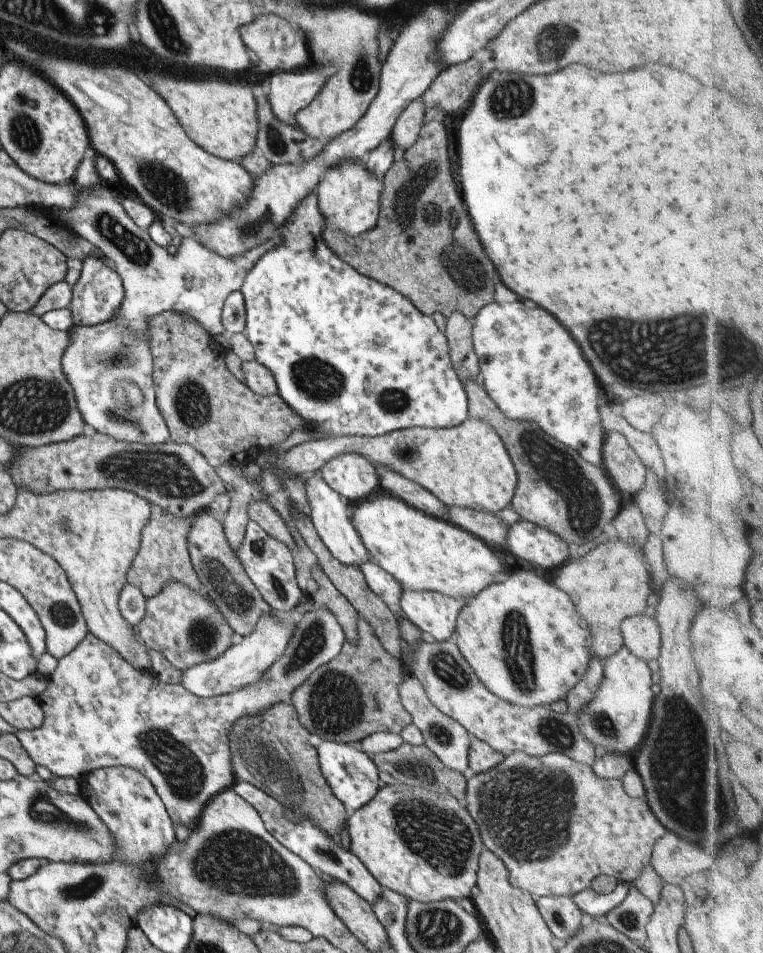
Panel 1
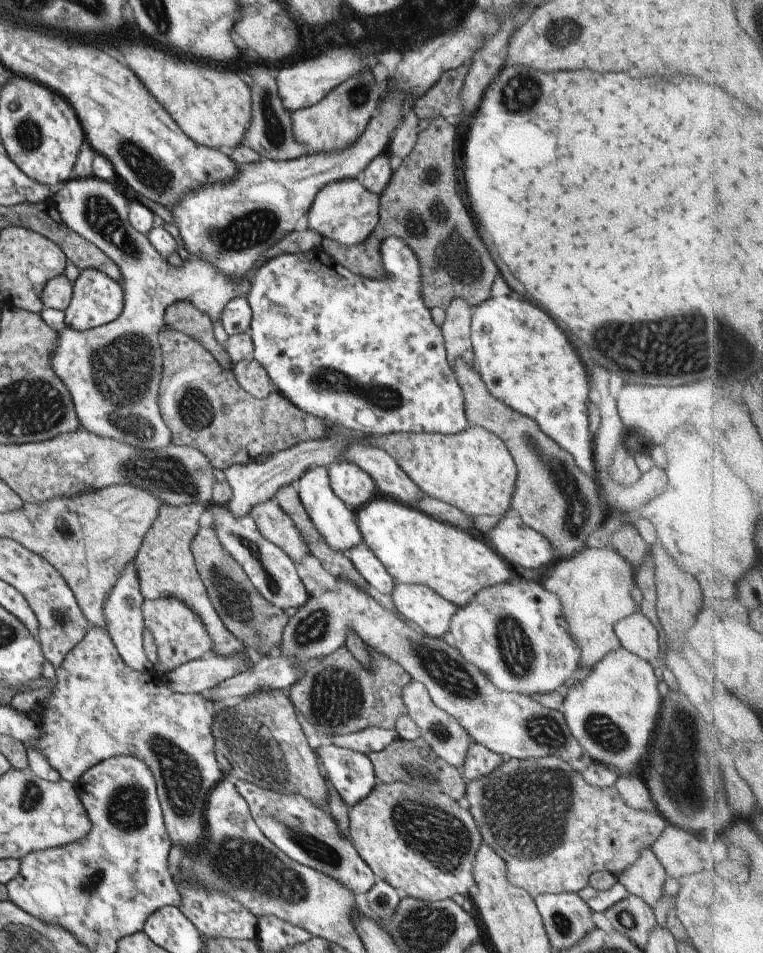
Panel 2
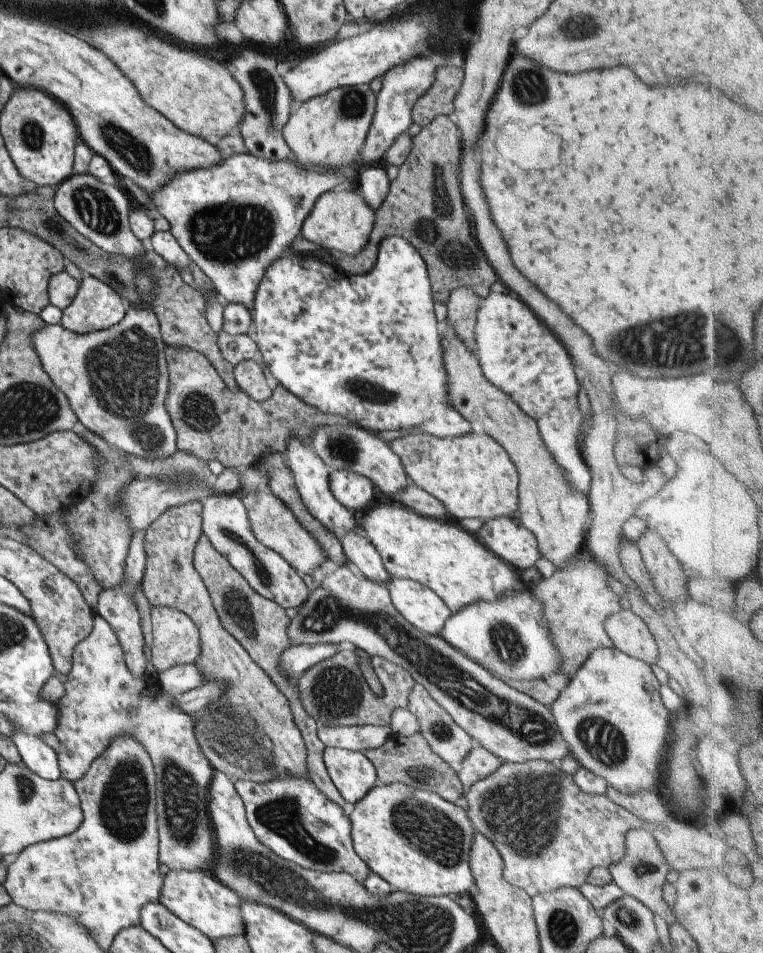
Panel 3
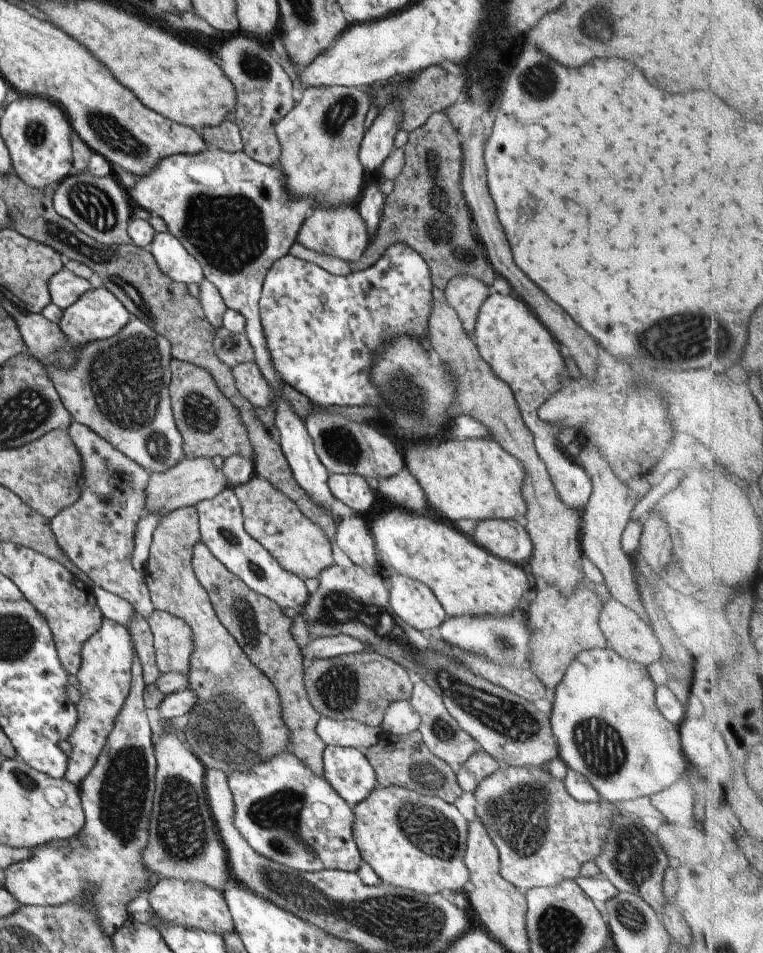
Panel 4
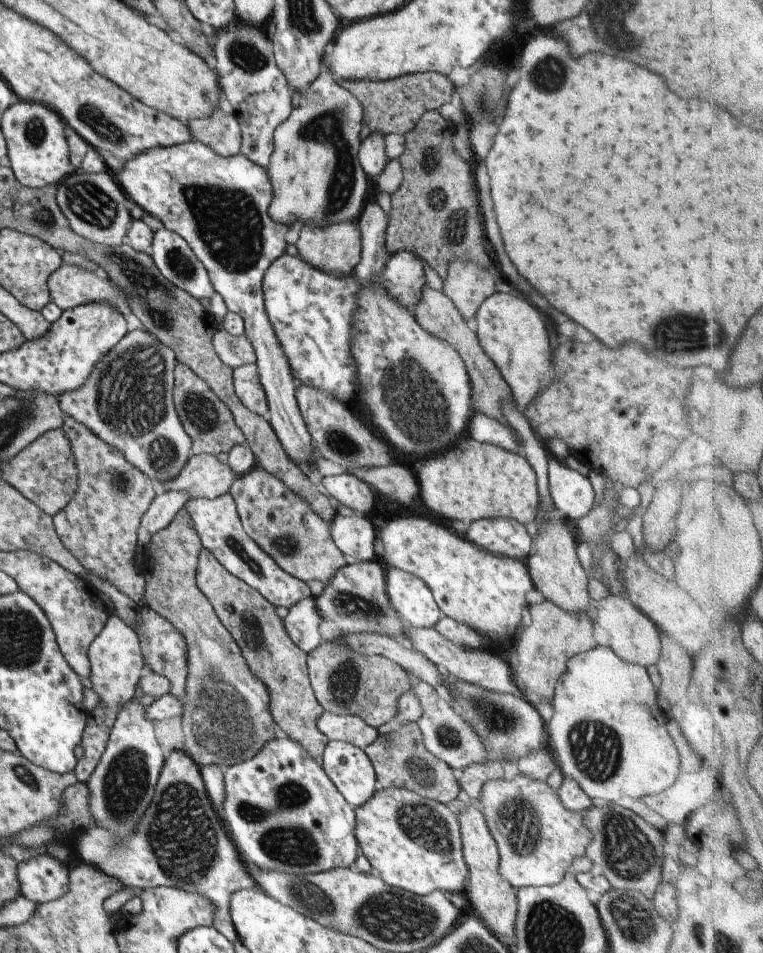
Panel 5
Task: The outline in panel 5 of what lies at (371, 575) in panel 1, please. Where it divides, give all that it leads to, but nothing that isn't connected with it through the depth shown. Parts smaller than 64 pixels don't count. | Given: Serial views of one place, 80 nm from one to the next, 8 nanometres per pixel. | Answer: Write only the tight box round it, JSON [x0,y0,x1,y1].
[329,513,377,561]

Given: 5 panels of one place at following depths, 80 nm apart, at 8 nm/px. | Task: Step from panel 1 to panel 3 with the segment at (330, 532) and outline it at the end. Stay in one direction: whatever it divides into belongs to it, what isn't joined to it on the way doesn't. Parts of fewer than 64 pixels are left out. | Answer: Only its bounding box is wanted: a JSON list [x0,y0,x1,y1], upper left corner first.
[281,436,356,539]

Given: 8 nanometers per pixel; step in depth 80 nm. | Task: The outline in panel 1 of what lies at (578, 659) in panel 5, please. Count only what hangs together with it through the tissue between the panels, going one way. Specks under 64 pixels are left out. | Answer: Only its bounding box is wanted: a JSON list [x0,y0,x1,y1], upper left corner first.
[575,645,656,758]

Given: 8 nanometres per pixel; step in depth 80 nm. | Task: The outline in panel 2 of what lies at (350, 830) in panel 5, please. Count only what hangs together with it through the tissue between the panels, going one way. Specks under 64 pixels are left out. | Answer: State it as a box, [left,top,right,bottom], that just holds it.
[231,780,374,897]

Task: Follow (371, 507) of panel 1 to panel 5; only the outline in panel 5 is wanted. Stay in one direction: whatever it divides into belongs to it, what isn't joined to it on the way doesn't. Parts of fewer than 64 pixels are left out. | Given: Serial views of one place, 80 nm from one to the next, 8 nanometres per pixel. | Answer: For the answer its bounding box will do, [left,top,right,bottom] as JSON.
[377,511,534,648]

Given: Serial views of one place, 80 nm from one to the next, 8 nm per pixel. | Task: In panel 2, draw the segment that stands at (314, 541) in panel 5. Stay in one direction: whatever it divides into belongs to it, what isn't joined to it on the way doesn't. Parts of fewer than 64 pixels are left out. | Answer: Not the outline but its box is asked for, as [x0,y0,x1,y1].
[248,500,311,564]

